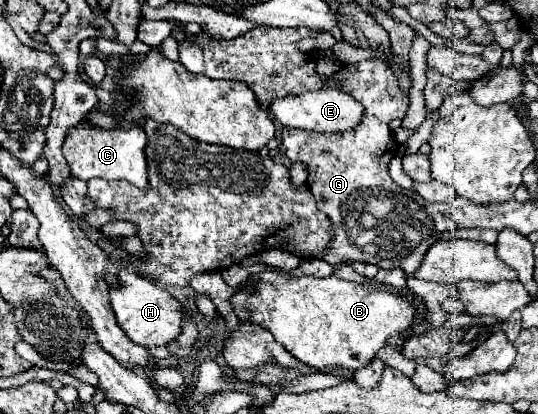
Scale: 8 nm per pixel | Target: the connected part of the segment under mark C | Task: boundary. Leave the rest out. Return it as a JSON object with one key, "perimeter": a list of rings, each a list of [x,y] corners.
{"perimeter":[[[87,124],[73,126],[63,144],[63,156],[71,168],[71,174],[81,180],[89,178],[105,178],[105,180],[127,180],[137,188],[149,188],[149,172],[147,172],[147,158],[145,158],[147,136],[143,128],[135,126],[131,130],[115,128],[93,128]]]}

